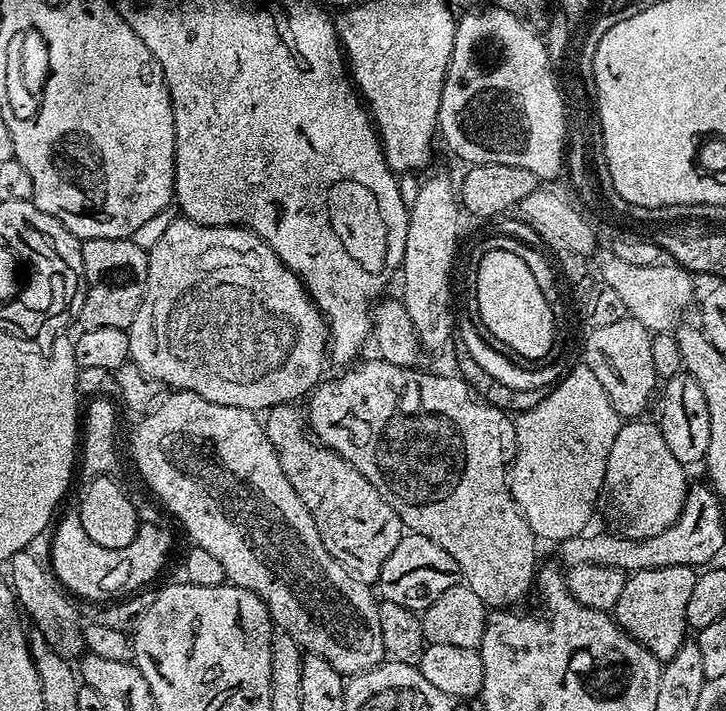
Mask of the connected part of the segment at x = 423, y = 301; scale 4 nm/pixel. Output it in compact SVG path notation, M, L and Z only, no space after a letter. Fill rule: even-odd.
M436 172L422 180L418 190L418 198L410 206L408 214L408 229L404 243L404 293L402 299L406 306L406 314L414 322L416 337L420 340L421 349L444 348L452 336L452 316L448 307L452 304L452 263L456 260L456 239L460 236L460 224L456 219L462 213L458 203L458 192L454 187L454 180L444 172Z

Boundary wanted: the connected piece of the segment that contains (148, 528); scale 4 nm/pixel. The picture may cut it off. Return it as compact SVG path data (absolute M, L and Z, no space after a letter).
M64 512L59 518L60 521L55 521L56 533L50 543L52 573L73 597L84 602L108 602L141 591L163 570L172 548L172 536L160 524L141 523L130 546L107 548L90 542L76 515Z

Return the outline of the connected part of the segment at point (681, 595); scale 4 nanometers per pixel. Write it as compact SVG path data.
M666 566L631 573L625 579L622 598L618 598L614 609L616 623L661 662L674 658L690 632L686 622L686 598L690 598L694 591L697 575L695 567L686 566Z

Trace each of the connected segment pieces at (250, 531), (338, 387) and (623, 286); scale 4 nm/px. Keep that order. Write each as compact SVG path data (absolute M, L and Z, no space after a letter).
M172 390L167 394L169 396L164 401L161 399L151 411L137 419L140 421L137 422L136 429L132 432L132 460L136 463L141 478L148 483L149 490L180 519L181 526L188 531L188 536L192 539L191 543L195 547L214 554L214 558L218 558L218 562L222 562L224 575L231 583L240 588L249 588L250 591L262 598L262 602L268 608L268 615L272 617L273 625L283 635L294 638L294 642L299 644L305 653L318 658L326 658L326 662L330 662L330 666L334 666L334 670L338 670L340 675L345 678L351 678L359 672L376 667L385 659L382 646L382 625L378 622L380 606L377 597L369 585L364 584L357 576L351 576L334 559L330 550L326 550L326 546L318 534L318 526L314 526L314 518L310 518L310 510L306 510L306 502L302 502L302 498L298 498L298 490L294 490L294 486L290 486L290 478L286 478L286 470L282 470L280 453L274 450L270 438L265 434L261 417L256 417L259 415L250 408L218 406L218 402L206 402L206 398L193 392Z
M379 358L361 359L353 363L341 376L333 380L321 379L307 397L306 424L311 435L324 447L337 452L342 459L350 462L358 474L362 474L390 502L390 506L400 515L405 529L409 533L430 538L430 542L438 542L454 562L458 562L463 583L467 584L478 598L492 610L508 610L516 604L528 591L533 591L538 571L536 564L536 544L538 537L530 530L526 518L520 513L516 500L512 497L510 487L510 469L516 459L516 425L513 417L502 410L496 411L496 428L492 428L492 420L488 420L488 412L484 412L484 420L476 420L476 460L468 460L468 476L464 476L464 484L456 488L456 496L452 500L444 500L444 504L432 504L432 508L408 508L408 504L400 504L388 488L384 488L384 480L380 480L380 472L376 472L376 464L372 464L372 440L376 440L376 432L380 432L380 424L388 420L388 411L396 404L396 392L400 392L400 372L402 366L394 366Z
M610 250L602 252L599 253L599 256L601 255L599 279L604 280L606 286L611 286L619 294L622 302L626 305L628 315L633 316L638 322L642 322L642 326L646 326L648 331L653 334L672 332L681 323L682 317L680 315L692 304L693 273L687 272L684 268L679 268L678 265L671 262L661 262L650 266L634 266L630 262L625 262L623 258L618 258Z

